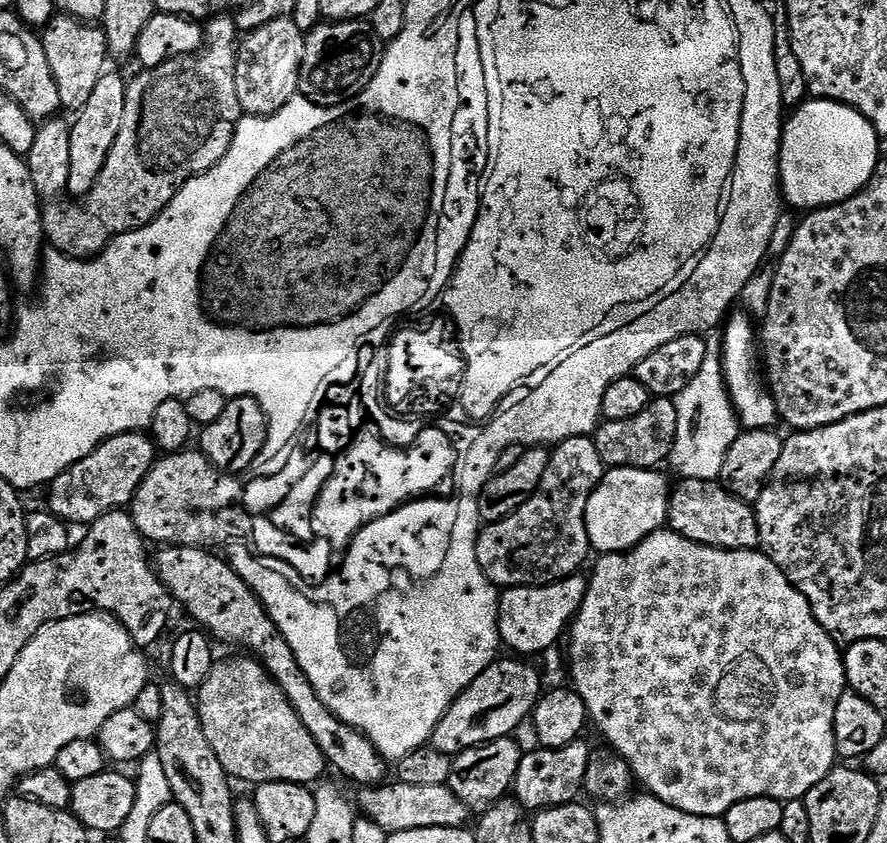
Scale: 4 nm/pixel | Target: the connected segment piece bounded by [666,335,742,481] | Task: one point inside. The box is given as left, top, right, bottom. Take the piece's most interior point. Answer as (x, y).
(707, 426)

